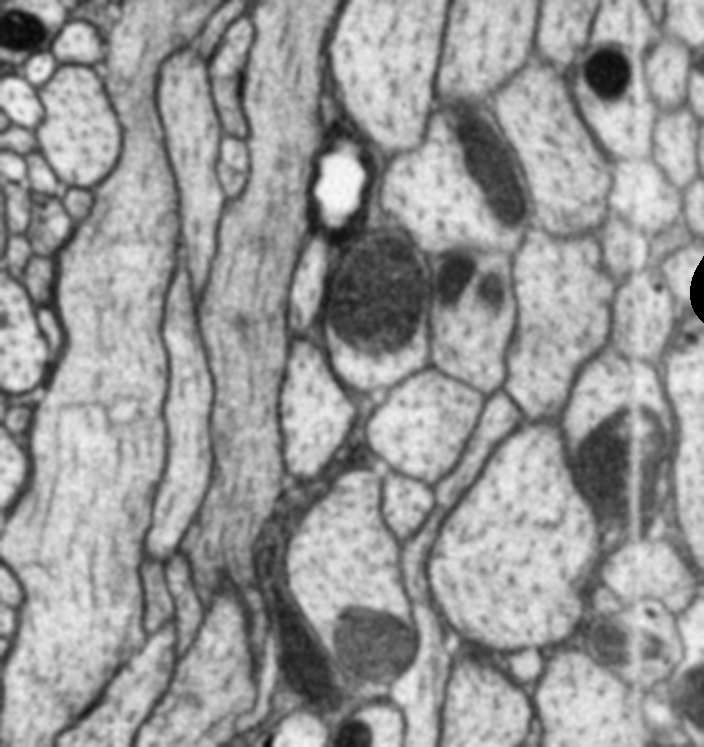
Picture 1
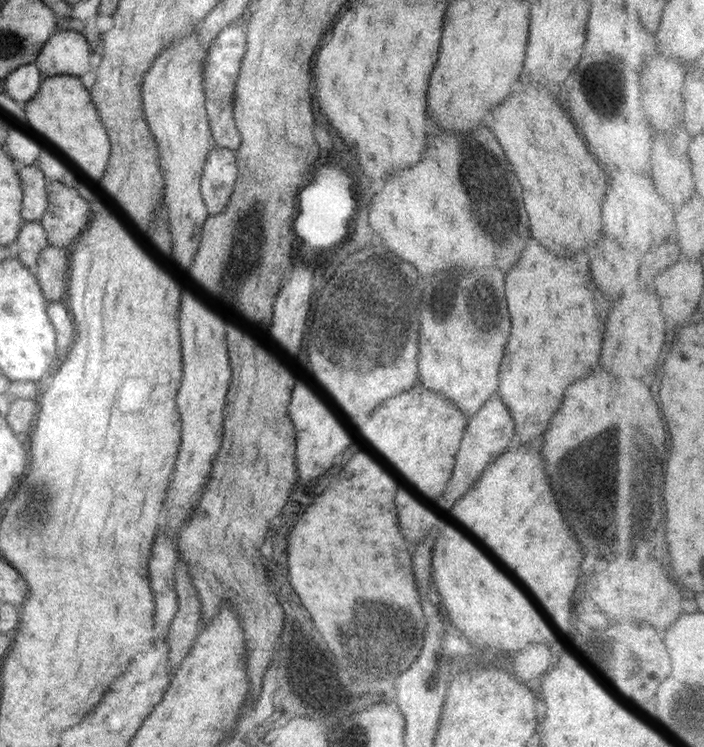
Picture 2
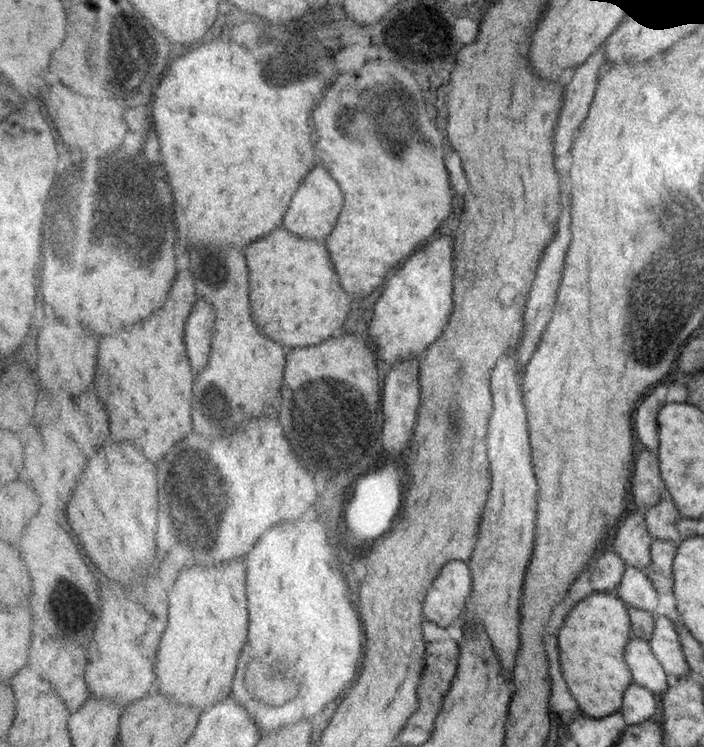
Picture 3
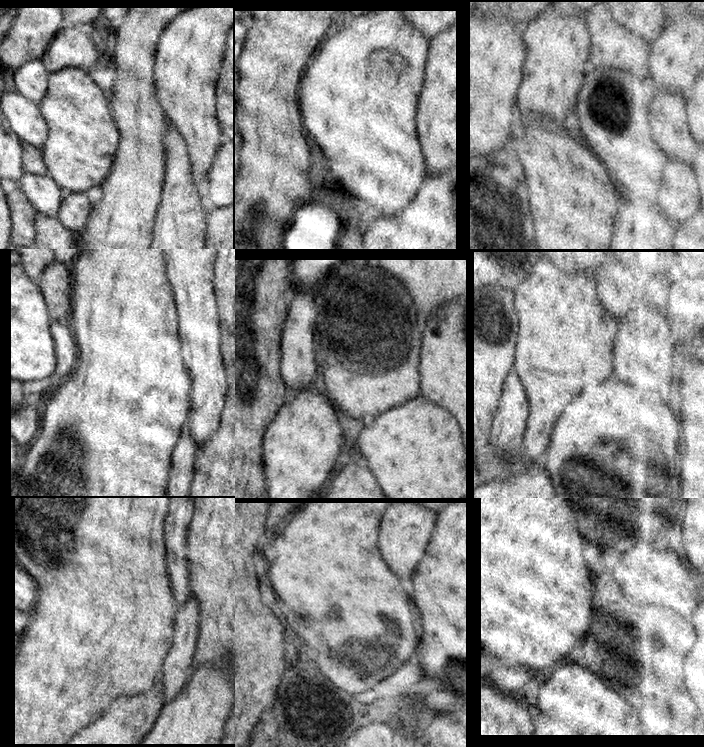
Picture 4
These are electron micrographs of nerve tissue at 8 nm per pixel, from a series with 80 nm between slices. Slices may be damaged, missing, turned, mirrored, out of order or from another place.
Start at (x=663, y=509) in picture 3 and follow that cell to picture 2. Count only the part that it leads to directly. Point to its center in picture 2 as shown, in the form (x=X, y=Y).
(x=32, y=238)

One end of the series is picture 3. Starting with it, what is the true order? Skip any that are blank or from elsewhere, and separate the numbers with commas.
3, 4, 2, 1

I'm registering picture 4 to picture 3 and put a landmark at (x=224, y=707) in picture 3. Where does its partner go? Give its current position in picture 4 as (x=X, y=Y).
(x=430, y=38)

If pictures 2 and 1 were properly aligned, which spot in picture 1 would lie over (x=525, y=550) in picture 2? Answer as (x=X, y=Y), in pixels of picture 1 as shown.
(x=538, y=536)

